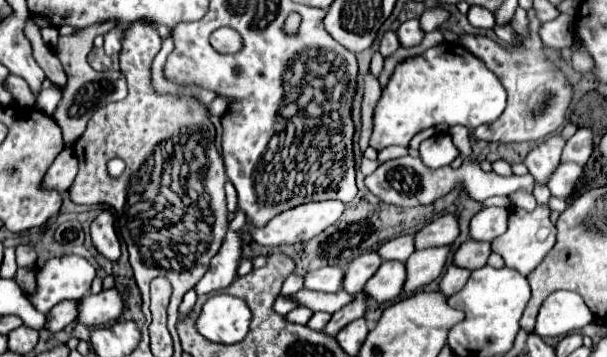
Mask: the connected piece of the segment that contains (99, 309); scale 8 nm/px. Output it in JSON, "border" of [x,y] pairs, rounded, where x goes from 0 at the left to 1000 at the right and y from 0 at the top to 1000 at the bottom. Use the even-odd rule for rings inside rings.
{"border":[[[175,810],[161,826],[142,826],[129,860],[129,899],[145,916],[178,910],[204,877],[204,826],[194,810]]]}

